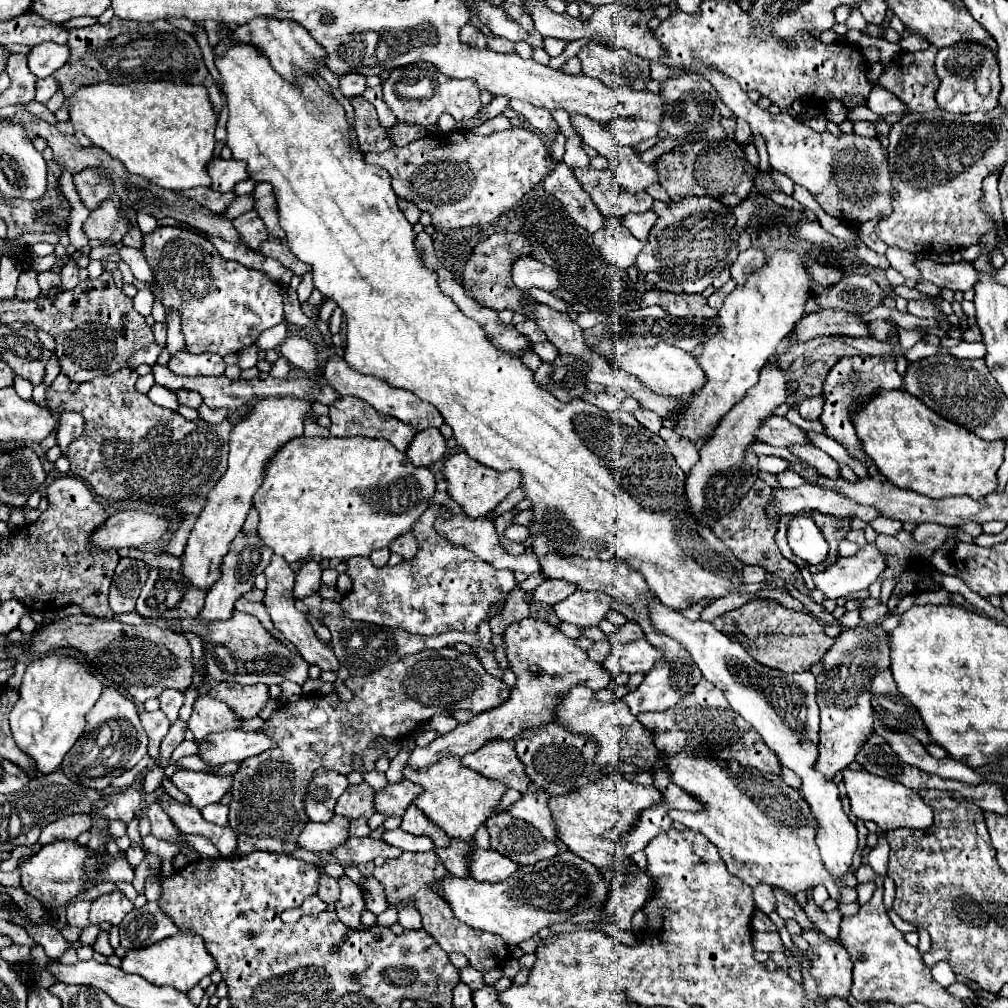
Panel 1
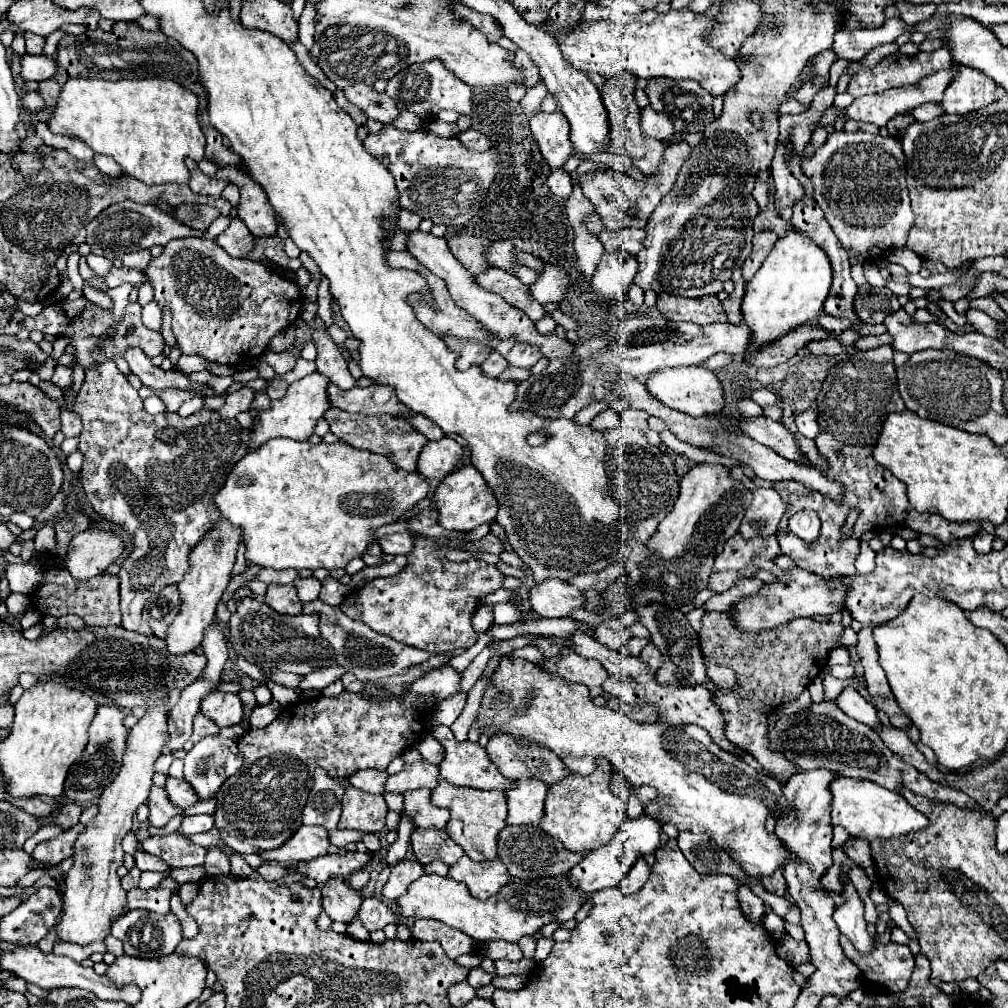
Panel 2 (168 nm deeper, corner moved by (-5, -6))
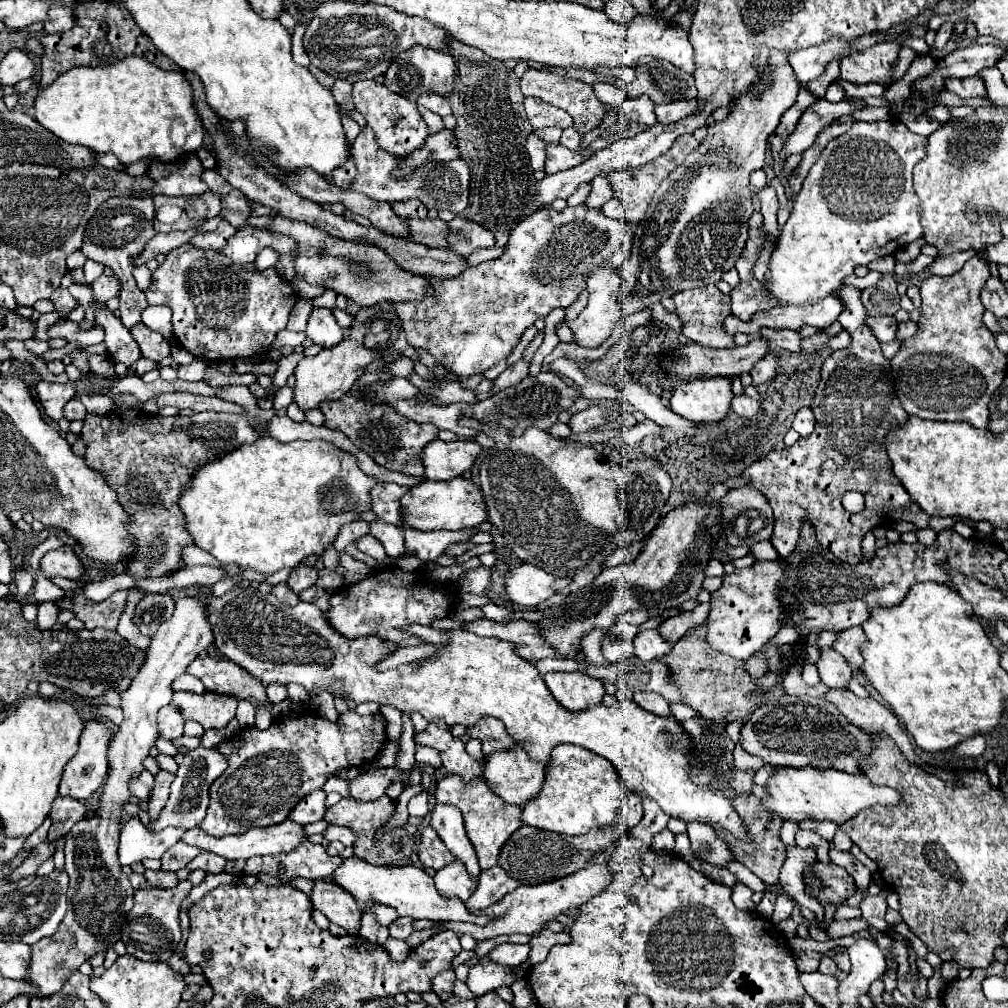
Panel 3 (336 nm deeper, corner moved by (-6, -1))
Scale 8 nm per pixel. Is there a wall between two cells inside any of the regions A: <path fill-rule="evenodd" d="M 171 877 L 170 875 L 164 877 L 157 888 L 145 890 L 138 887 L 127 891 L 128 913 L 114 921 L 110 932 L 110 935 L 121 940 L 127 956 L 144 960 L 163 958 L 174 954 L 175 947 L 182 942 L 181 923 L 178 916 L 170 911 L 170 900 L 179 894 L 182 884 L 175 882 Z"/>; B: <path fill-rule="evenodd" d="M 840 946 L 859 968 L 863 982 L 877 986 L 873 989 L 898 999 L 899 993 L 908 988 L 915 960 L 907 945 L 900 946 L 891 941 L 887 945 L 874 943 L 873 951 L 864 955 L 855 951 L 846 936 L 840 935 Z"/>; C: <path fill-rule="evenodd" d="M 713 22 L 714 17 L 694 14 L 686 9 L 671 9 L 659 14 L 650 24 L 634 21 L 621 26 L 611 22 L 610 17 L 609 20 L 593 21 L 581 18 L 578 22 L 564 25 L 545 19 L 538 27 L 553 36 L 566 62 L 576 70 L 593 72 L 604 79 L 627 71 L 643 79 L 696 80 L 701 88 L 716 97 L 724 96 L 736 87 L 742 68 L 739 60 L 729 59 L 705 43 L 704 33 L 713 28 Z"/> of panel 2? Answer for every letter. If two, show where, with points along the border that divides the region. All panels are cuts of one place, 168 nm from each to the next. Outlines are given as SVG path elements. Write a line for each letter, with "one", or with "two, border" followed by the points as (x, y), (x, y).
A: two, border (128, 911), (135, 908), (143, 908), (156, 913), (166, 913), (169, 911)
B: one
C: one

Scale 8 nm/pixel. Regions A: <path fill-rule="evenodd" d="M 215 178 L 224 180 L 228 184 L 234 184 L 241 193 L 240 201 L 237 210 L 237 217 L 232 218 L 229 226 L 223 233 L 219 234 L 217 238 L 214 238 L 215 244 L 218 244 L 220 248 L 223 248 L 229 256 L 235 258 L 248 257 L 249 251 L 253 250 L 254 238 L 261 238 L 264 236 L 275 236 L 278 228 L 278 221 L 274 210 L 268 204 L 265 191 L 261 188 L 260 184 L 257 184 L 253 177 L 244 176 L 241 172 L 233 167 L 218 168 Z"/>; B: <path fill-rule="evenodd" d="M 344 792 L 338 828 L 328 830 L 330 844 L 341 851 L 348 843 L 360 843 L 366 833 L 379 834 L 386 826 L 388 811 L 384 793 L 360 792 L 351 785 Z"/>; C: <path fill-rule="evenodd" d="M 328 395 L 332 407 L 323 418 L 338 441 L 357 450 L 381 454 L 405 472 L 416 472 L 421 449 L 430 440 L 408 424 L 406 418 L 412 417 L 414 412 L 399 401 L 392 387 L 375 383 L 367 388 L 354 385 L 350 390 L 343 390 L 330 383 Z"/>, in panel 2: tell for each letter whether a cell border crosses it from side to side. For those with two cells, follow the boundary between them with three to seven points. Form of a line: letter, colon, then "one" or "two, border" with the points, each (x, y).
A: two, border (235, 217), (242, 222), (254, 237)
B: two, border (338, 828), (359, 829), (365, 833)
C: two, border (332, 407), (335, 406), (345, 411), (369, 416), (387, 414), (405, 419)

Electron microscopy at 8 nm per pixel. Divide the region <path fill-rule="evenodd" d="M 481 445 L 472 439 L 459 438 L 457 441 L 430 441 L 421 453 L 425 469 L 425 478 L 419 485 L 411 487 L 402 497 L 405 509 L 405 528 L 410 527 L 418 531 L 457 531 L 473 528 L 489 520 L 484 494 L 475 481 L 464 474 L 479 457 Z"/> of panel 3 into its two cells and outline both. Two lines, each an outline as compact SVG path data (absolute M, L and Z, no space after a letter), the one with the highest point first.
M459 438L457 441L430 441L421 453L425 479L448 481L464 475L473 467L482 450L472 439Z
M465 475L448 479L448 481L429 481L423 478L419 485L411 487L402 497L405 509L405 528L410 527L418 531L457 531L464 528L473 528L489 520L484 494Z

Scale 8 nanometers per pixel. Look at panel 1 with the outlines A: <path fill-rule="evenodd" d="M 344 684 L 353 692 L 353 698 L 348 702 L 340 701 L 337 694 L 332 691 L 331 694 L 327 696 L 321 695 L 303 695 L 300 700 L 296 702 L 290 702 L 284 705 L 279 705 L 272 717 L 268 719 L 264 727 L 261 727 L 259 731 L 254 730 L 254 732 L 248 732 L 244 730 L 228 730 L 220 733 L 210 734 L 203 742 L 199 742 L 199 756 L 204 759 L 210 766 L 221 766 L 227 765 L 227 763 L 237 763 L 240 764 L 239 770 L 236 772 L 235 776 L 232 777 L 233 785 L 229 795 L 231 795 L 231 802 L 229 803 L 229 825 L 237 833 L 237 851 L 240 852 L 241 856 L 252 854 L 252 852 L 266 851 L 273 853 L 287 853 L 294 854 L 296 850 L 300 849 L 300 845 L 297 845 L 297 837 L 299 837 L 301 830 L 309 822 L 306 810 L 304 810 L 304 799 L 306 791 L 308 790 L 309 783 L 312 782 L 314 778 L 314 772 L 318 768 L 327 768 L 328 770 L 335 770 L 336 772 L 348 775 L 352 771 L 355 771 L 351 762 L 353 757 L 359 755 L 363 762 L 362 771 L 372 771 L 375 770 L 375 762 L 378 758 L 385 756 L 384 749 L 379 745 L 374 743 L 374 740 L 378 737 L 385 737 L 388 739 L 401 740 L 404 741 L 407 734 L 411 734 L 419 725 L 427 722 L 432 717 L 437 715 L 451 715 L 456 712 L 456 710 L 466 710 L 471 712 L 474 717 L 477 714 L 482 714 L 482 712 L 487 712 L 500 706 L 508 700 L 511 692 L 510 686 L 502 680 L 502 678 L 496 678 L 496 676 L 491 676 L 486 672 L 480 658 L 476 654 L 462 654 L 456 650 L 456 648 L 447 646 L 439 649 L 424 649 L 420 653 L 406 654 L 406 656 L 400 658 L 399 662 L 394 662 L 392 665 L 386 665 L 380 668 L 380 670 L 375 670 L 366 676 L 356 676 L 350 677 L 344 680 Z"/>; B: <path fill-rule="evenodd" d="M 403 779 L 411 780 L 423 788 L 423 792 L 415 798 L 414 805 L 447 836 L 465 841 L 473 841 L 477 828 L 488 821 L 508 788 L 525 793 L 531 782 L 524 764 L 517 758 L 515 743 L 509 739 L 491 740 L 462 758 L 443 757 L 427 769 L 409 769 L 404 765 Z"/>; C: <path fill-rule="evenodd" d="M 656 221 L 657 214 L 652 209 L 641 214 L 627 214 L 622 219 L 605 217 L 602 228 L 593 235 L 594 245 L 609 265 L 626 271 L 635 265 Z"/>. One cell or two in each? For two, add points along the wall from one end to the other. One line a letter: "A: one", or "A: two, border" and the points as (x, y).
A: two, border (259, 731), (263, 731), (270, 737), (275, 745), (270, 749), (251, 755), (240, 764)
B: two, border (461, 758), (461, 762), (468, 768), (493, 780), (500, 781), (507, 788)
C: two, border (621, 219), (619, 222), (639, 241), (644, 243)

